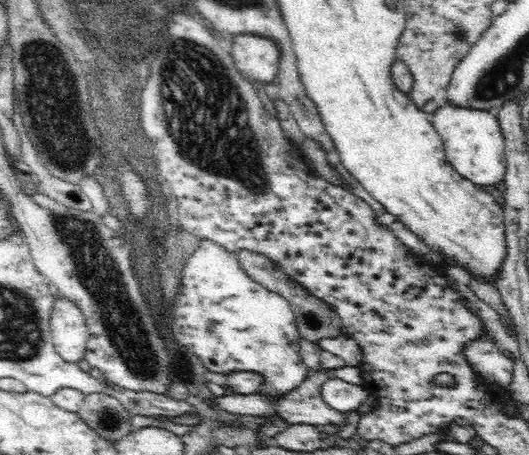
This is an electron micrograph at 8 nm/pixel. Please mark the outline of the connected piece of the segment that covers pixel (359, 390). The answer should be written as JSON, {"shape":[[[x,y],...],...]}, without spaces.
{"shape":[[[337,378],[323,383],[320,391],[321,398],[342,413],[357,410],[369,397],[363,387]]]}

